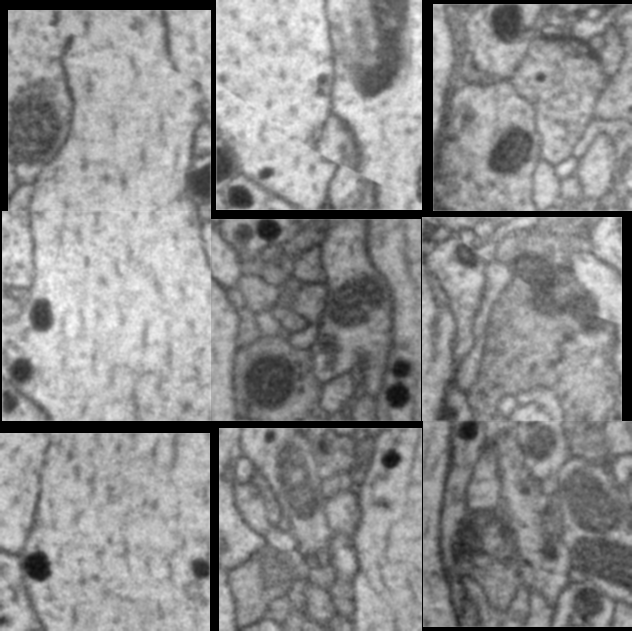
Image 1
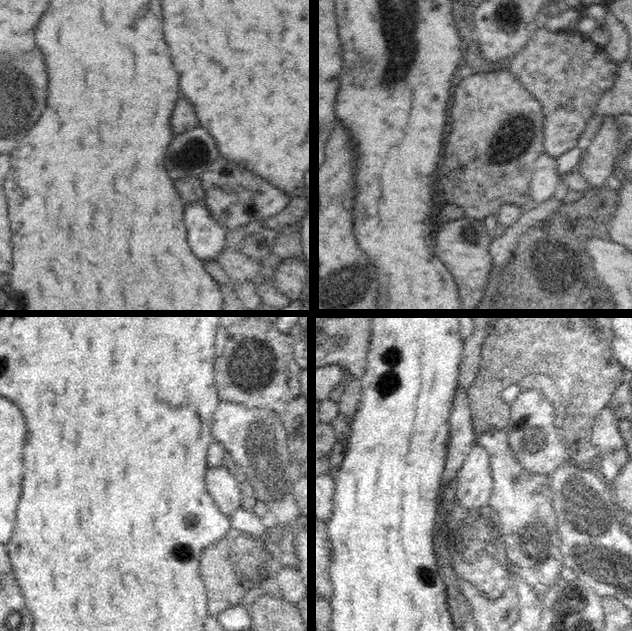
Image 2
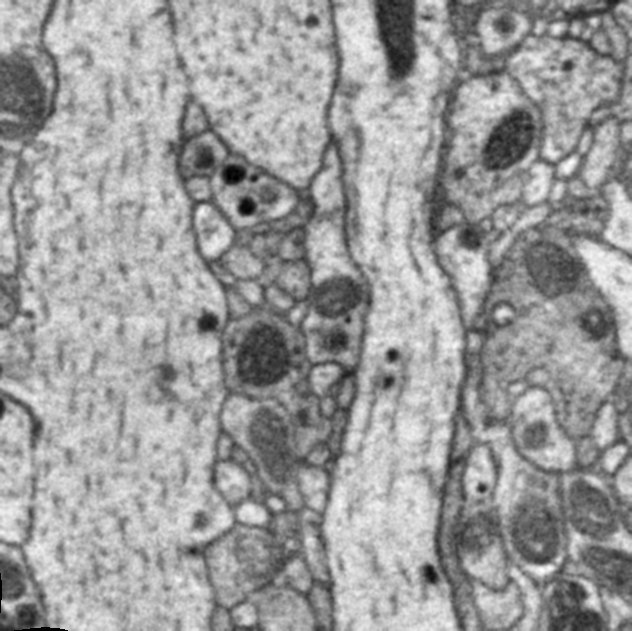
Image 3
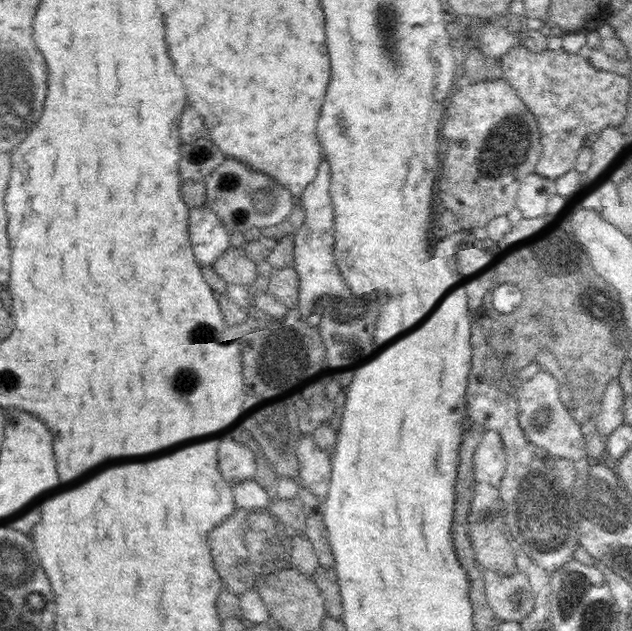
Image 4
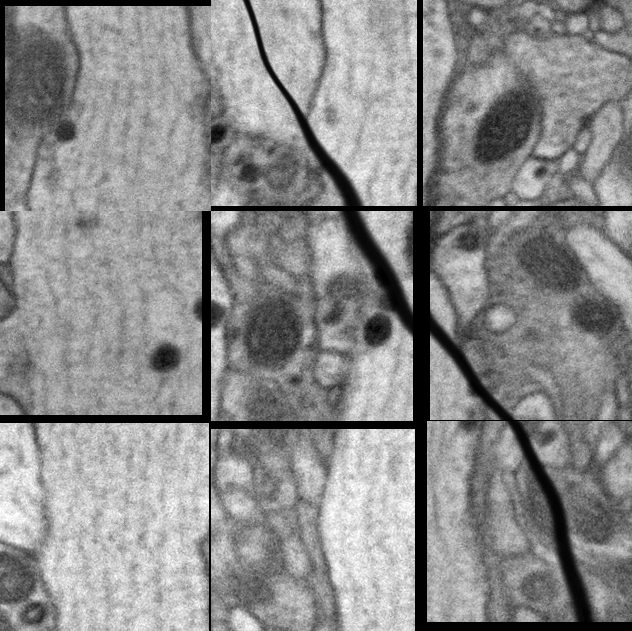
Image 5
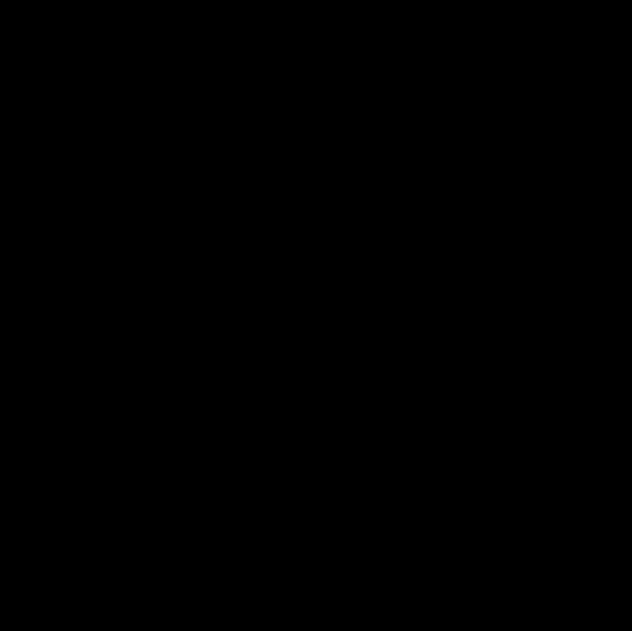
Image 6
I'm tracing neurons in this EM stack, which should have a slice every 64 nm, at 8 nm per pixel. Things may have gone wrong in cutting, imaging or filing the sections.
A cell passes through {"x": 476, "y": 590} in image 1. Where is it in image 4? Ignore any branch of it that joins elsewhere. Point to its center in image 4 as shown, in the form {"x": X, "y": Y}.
{"x": 510, "y": 598}

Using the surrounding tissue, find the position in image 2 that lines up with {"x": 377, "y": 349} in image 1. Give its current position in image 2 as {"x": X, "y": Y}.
{"x": 367, "y": 338}

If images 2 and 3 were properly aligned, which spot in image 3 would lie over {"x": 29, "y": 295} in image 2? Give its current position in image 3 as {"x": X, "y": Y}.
{"x": 36, "y": 301}

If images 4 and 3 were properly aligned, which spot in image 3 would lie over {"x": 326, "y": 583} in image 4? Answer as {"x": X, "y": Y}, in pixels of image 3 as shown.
{"x": 317, "y": 590}

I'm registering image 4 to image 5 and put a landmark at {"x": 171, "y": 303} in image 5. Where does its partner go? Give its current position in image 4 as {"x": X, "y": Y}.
{"x": 165, "y": 329}

